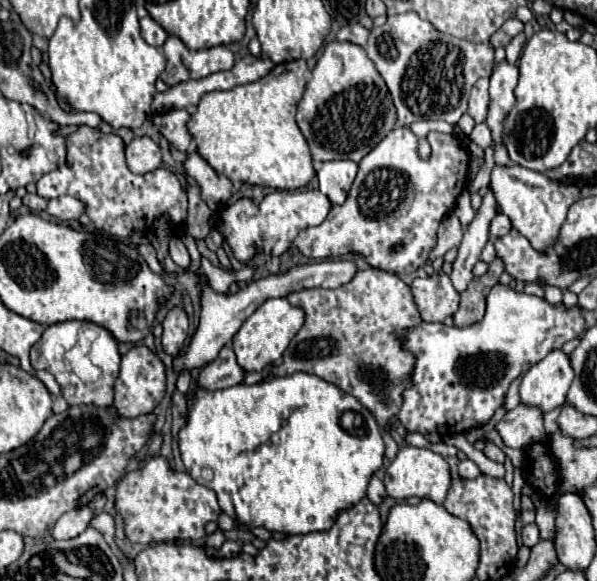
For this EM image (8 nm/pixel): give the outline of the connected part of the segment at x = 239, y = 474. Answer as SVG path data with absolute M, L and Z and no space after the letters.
M293 373L259 385L233 385L221 391L199 389L187 401L187 409L187 423L179 433L185 469L197 483L217 493L223 513L248 530L265 527L285 535L327 531L339 511L365 497L369 479L383 465L385 443L375 417L355 397L317 375Z

